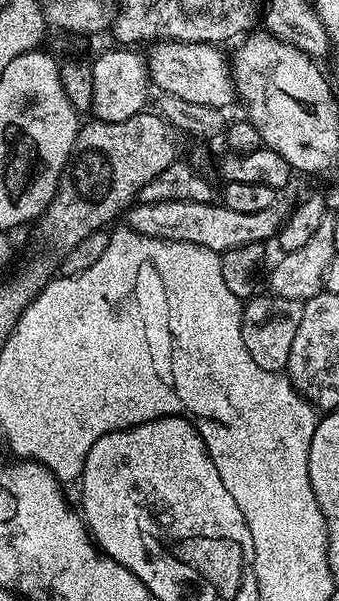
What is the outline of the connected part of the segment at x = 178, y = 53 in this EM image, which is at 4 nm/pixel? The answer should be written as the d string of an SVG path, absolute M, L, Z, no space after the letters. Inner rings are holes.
M171 39L155 42L148 51L150 82L163 95L171 94L181 100L192 101L193 104L226 109L230 102L235 102L236 92L231 60L222 51L225 50L213 43L177 43Z

